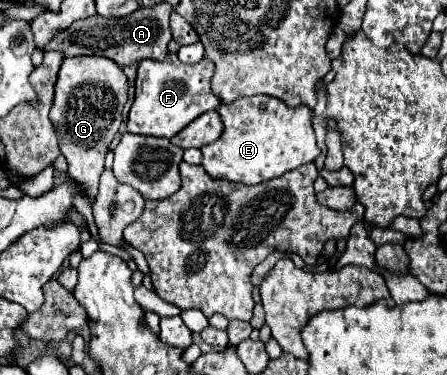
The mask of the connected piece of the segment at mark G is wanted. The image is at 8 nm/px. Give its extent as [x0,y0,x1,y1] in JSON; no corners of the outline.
[51,57,127,201]

